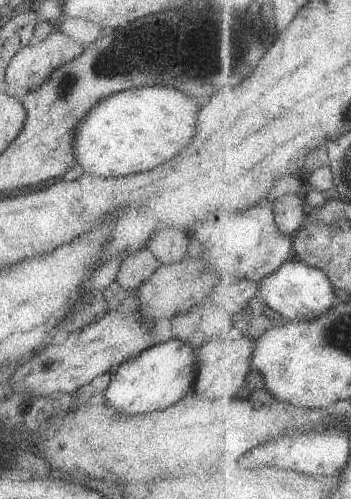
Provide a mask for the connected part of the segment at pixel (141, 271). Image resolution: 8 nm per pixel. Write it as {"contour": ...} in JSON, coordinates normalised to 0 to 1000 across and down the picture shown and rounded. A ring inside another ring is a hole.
{"contour":[[[422,507],[368,513],[342,527],[328,561],[350,577],[390,581],[453,531],[453,523]]]}

